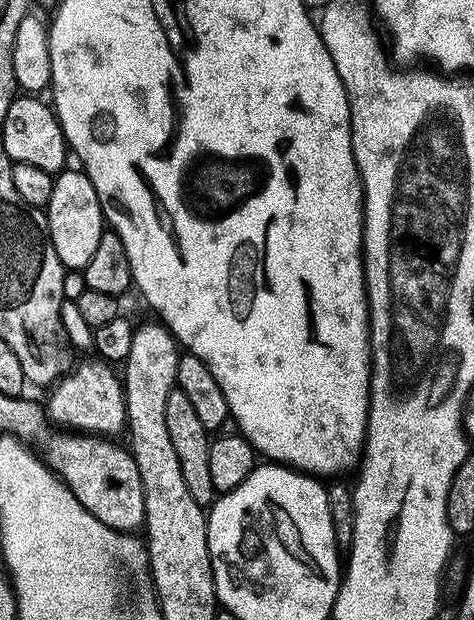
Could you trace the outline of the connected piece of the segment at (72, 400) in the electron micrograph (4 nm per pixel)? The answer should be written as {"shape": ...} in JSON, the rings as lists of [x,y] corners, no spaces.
{"shape":[[[92,359],[70,368],[55,384],[50,386],[45,412],[56,426],[67,431],[78,431],[88,435],[102,435],[114,438],[114,433],[122,434],[127,424],[127,404],[123,398],[123,383],[106,361]]]}

